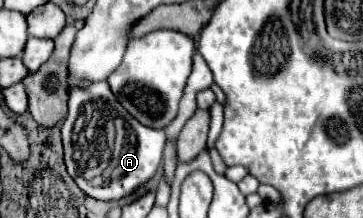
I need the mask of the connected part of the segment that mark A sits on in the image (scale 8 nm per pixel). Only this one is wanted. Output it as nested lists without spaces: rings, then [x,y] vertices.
[[[106,80],[74,86],[68,100],[68,116],[62,122],[64,160],[74,182],[96,200],[118,200],[146,184],[162,162],[164,130],[142,126],[116,100]]]

